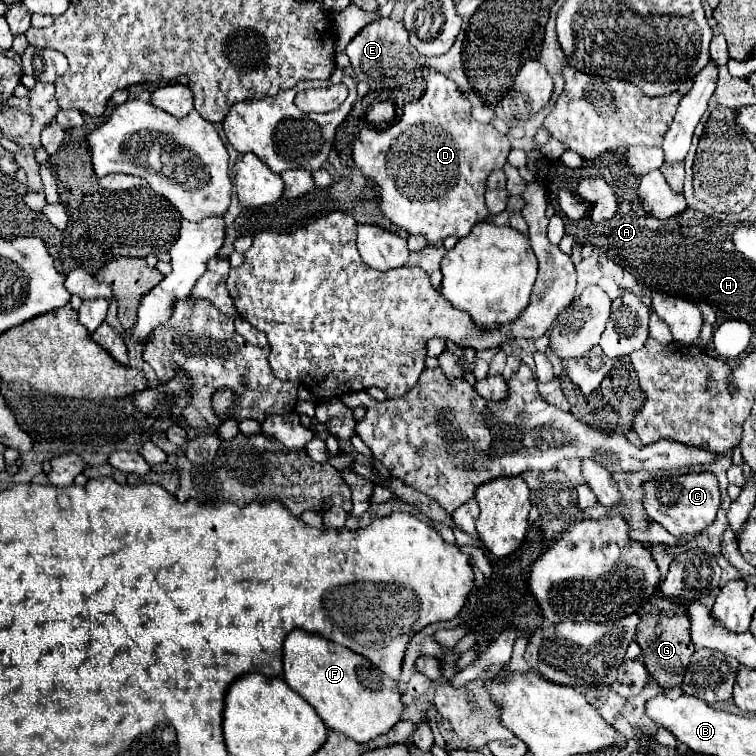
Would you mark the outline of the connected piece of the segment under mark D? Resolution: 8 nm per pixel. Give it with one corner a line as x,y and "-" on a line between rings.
424,67
422,75
426,81
426,91
422,93
422,97
408,103
402,117
394,125
388,125
386,129
360,129
358,141
354,141
352,155
356,167
380,191
380,209
394,225
406,229
410,235
424,235
428,243
444,241
450,235
462,239
478,221
484,221
490,215
484,203
486,179
494,169
502,169
502,165
506,163
510,141
492,125
484,125
472,119
472,105
452,79
432,67

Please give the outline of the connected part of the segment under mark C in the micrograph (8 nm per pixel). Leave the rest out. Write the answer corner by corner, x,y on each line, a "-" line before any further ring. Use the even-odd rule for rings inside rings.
688,473
678,477
656,477
642,483
644,489
644,509
650,521
660,523
676,539
684,535
696,535
704,531
720,509
718,481
712,473

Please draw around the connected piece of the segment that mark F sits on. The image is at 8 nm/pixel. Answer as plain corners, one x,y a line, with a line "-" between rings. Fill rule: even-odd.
298,629
292,631
284,641
284,681
316,709
316,713
322,717
322,721
326,723
328,729
340,731
346,737
360,741
360,743
386,735
400,721
402,711
404,711
404,705
400,701
402,695
398,691
394,691
394,685
392,685
394,681
388,679
388,683
386,683
386,675
380,669
372,667
372,663
368,659
350,651
348,647
334,645
324,637
304,633

